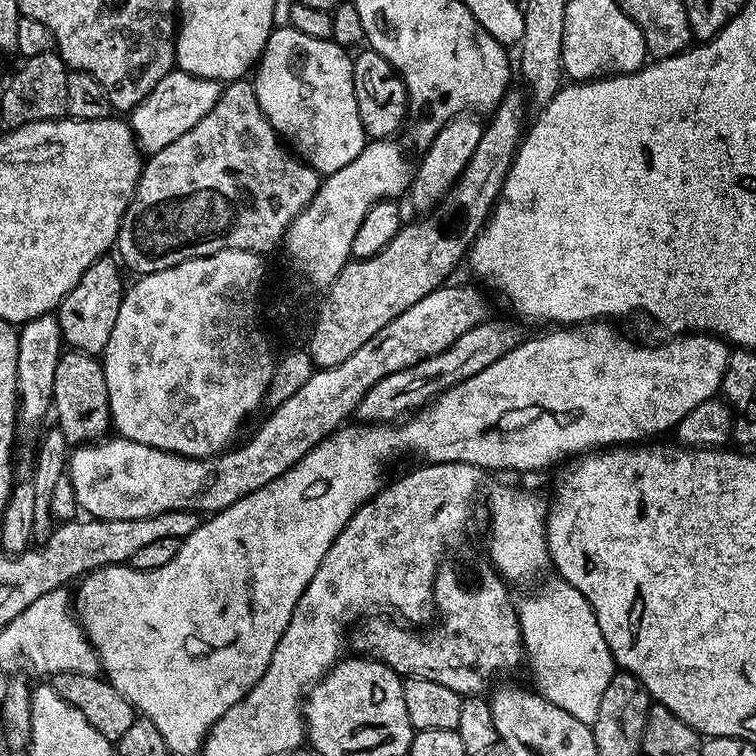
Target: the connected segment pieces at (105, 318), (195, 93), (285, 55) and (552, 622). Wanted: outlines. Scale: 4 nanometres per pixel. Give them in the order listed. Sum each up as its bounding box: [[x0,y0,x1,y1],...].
[[58,254,126,357],[130,70,222,154],[254,26,366,174],[519,578,618,717]]

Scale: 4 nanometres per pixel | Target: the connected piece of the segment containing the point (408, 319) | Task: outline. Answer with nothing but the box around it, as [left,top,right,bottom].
[66,286,489,520]

